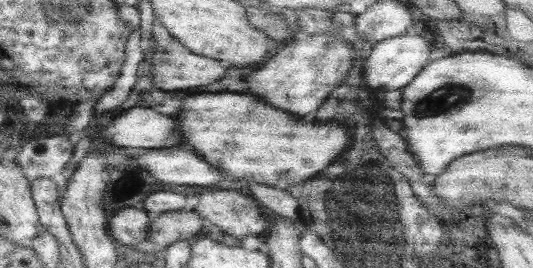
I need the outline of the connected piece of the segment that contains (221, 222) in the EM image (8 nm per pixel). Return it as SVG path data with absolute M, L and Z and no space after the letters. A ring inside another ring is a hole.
M206 191L197 195L198 204L194 207L195 212L204 219L206 227L216 226L217 229L238 240L249 236L261 236L270 229L268 219L264 217L251 197L238 191Z

